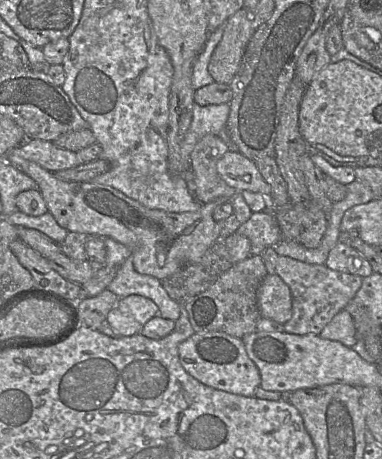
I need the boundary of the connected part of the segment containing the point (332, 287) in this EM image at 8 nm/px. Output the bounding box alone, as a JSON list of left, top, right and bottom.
[261,247,362,335]

